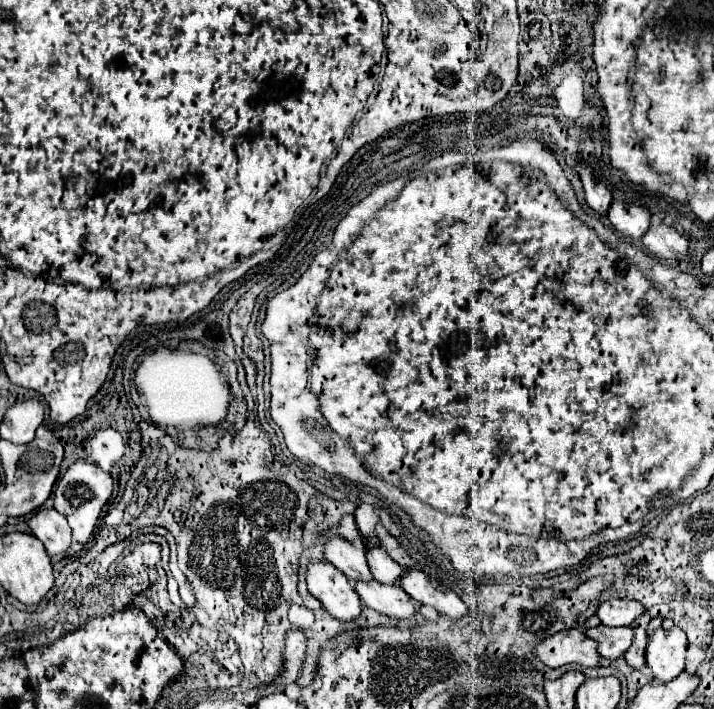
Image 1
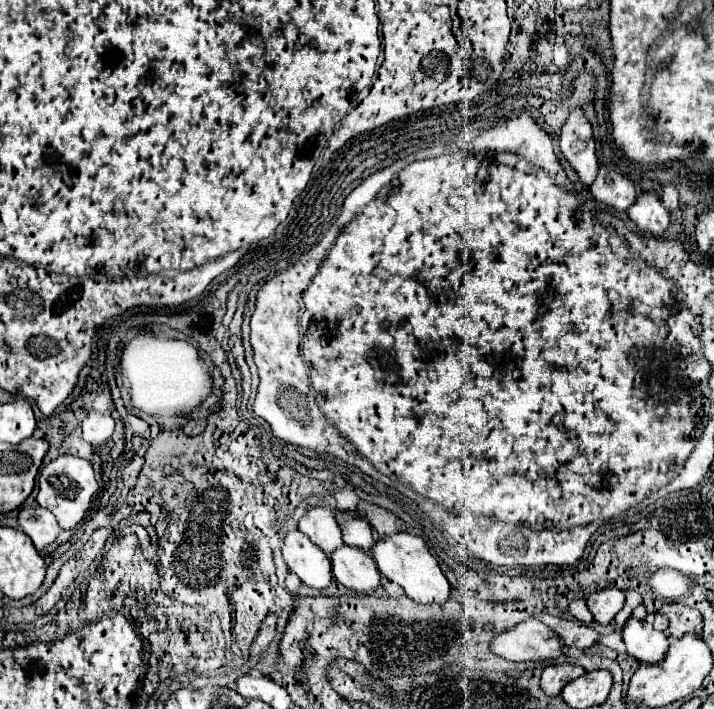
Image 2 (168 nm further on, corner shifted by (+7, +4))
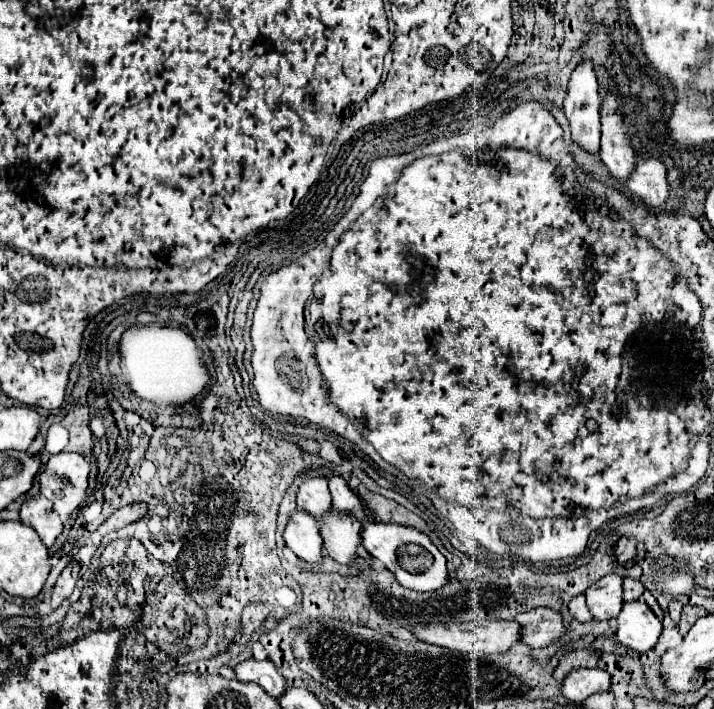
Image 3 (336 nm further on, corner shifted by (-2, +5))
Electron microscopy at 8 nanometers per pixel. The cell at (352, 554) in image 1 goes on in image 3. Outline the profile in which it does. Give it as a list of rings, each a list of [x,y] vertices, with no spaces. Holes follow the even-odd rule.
[[[308,477],[298,487],[296,497],[298,497],[298,507],[312,513],[316,519],[320,519],[322,513],[326,513],[328,507],[332,505],[326,477]]]

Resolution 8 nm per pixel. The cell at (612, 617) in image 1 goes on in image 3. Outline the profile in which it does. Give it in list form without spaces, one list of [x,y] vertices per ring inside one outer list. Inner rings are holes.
[[[616,573],[604,575],[586,589],[586,603],[594,619],[614,619],[622,605],[622,577]]]

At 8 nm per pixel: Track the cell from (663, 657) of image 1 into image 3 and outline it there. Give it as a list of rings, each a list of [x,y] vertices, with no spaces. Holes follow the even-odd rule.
[[[642,599],[630,603],[624,601],[616,621],[616,639],[634,651],[650,651],[662,631],[660,619],[650,611],[650,607]]]

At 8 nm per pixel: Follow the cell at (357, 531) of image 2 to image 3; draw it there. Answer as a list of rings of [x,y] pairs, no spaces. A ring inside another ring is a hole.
[[[330,475],[328,477],[328,485],[330,485],[330,493],[332,493],[332,505],[340,511],[348,511],[348,513],[356,513],[356,517],[360,517],[360,521],[368,521],[368,515],[362,509],[362,501],[360,497],[346,485],[346,481],[340,475]]]

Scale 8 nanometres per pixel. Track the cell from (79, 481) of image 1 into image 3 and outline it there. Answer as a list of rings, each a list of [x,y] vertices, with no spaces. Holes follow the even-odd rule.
[[[76,453],[50,455],[38,475],[40,493],[52,501],[52,509],[68,519],[86,503],[90,463]]]

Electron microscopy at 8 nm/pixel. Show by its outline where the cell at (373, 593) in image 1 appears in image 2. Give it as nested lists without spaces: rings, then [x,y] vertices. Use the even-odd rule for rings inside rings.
[[[349,546],[335,550],[335,554],[331,554],[331,564],[337,582],[355,594],[367,596],[381,588],[381,574],[375,562],[367,558],[367,554],[359,554],[359,550],[349,550]]]

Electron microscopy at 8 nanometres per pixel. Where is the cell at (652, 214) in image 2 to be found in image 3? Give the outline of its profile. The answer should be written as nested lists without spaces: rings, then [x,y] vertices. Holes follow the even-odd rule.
[[[638,159],[626,187],[650,207],[662,207],[668,199],[666,167],[658,159]]]

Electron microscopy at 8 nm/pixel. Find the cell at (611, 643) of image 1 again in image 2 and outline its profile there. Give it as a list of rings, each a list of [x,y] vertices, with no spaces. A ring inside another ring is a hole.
[[[539,614],[535,616],[541,622],[545,622],[547,626],[551,626],[565,642],[565,646],[575,646],[579,650],[587,650],[595,644],[599,644],[601,634],[591,628],[589,624],[583,624],[579,620],[565,620],[565,618],[557,618],[557,616],[549,616],[549,614]]]

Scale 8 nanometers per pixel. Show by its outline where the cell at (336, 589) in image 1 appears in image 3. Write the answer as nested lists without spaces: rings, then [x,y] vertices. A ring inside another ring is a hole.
[[[294,509],[286,529],[284,529],[286,545],[304,561],[318,563],[322,561],[322,537],[318,531],[318,521],[304,509]]]

